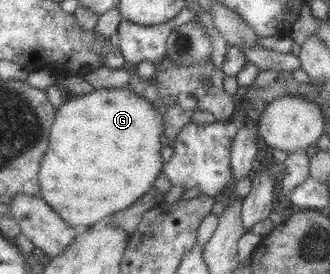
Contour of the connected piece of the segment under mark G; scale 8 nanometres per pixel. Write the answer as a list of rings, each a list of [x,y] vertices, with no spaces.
[[[125,87],[93,89],[89,93],[76,95],[55,110],[48,150],[40,162],[37,176],[40,197],[68,226],[76,230],[103,223],[113,212],[130,206],[148,192],[161,173],[161,134],[160,113],[145,96],[141,97]]]

